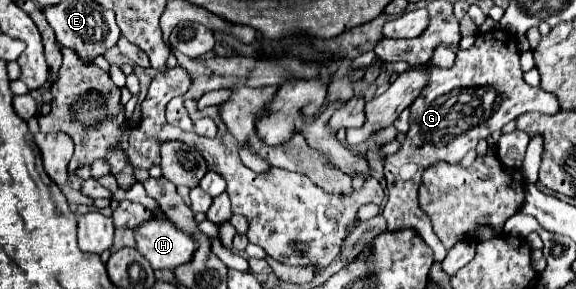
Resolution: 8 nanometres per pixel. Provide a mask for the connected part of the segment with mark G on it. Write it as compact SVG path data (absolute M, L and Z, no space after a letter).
M499 29L479 33L471 49L457 53L453 69L433 69L429 85L411 105L411 127L405 135L403 147L399 153L385 159L387 203L383 217L387 219L389 231L415 229L433 249L435 263L441 263L447 249L433 233L431 219L417 203L417 189L421 185L423 171L439 161L459 163L469 149L477 147L479 139L487 139L493 131L527 111L553 115L559 111L559 103L557 97L549 95L541 87L529 87L523 81L517 39L507 31Z

